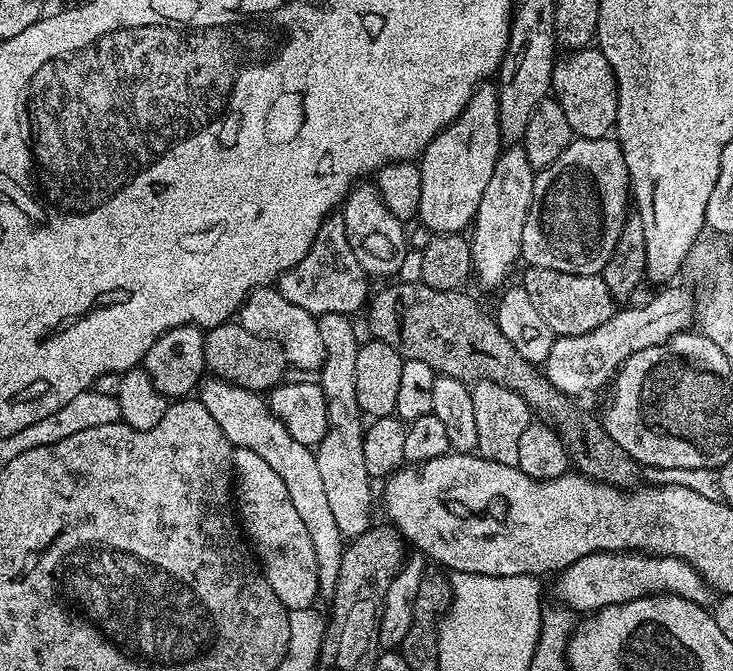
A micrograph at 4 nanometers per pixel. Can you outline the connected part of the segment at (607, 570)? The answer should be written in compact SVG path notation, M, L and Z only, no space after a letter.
M595 552L586 554L586 558L578 558L570 567L564 569L555 577L556 596L559 603L571 608L575 613L591 614L602 608L609 608L615 604L625 604L643 596L681 596L695 604L711 605L714 600L712 585L705 582L702 574L694 570L692 564L679 560L673 556L653 556L646 552Z

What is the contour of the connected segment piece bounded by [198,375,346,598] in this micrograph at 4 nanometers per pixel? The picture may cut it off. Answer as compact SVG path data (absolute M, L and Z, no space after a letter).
M209 375L201 379L198 385L198 399L202 406L206 406L206 410L210 410L214 422L218 422L218 427L222 434L226 434L233 449L254 450L254 454L263 458L270 465L270 470L274 470L274 474L282 478L290 494L290 502L294 502L294 511L298 518L302 518L302 522L306 522L306 534L310 534L310 543L314 546L320 596L330 598L334 594L334 586L338 586L338 566L342 566L346 537L338 530L338 522L330 511L315 451L309 445L298 442L290 434L290 430L282 426L282 422L268 408L261 393L251 392L242 386L234 386L222 378Z

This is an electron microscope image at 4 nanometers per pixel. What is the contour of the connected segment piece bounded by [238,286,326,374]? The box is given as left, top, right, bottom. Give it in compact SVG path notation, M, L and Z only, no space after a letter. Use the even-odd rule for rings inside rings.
M261 286L254 289L238 310L238 323L250 330L250 334L269 336L272 340L277 340L289 365L293 369L301 368L304 371L301 373L315 373L324 364L326 346L322 346L322 337L318 335L317 317L302 310L302 306L294 306L294 302L286 302L286 298L282 298L282 294L275 287Z

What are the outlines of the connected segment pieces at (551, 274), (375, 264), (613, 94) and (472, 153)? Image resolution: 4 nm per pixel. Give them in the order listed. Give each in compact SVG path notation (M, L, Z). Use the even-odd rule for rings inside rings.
M525 267L522 287L530 294L530 302L534 302L538 314L546 321L546 326L557 337L586 334L597 330L611 318L618 308L610 290L606 290L603 275L566 274L562 270L546 270L545 268Z
M375 183L357 184L343 202L342 215L350 250L354 250L354 258L358 258L362 270L372 278L395 277L410 251L409 233L400 219L386 210L386 202L382 202L380 190Z
M589 46L557 59L552 72L554 99L562 106L566 122L580 138L602 138L616 127L618 114L618 86L610 62L600 53L599 47Z
M485 82L470 102L424 147L419 157L422 174L422 202L419 223L433 234L463 233L476 219L479 203L502 151L498 120L499 91Z

